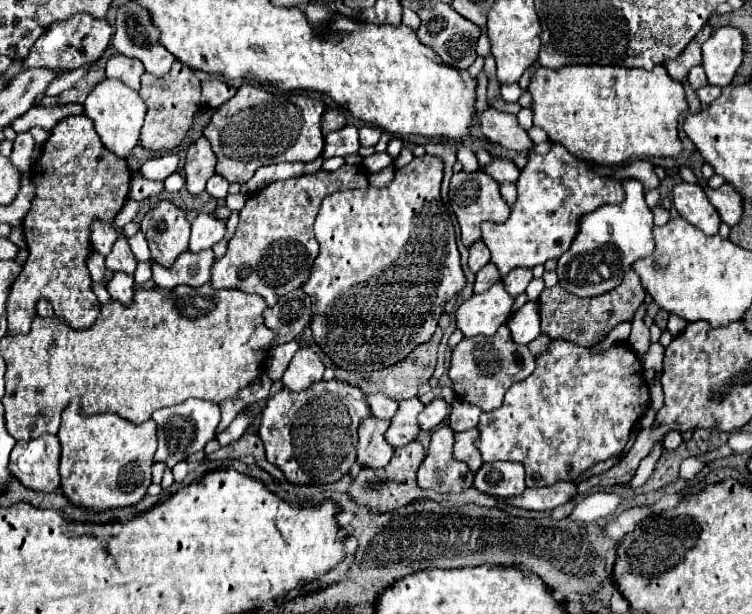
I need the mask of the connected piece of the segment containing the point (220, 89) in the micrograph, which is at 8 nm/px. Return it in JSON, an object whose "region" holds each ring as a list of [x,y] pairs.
{"region":[[[208,79],[202,83],[202,103],[212,109],[218,109],[224,101],[234,97],[234,93],[236,89],[220,79]]]}

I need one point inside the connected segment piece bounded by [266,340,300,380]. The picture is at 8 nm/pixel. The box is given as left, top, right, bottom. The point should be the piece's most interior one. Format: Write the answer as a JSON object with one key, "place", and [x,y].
{"place":[278,359]}

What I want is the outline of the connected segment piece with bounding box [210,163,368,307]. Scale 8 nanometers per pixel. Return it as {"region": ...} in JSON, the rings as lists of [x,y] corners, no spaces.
{"region":[[[344,163],[336,171],[316,171],[312,175],[274,181],[262,187],[258,195],[248,195],[226,255],[212,265],[212,287],[258,293],[268,307],[274,307],[280,297],[300,289],[312,271],[312,263],[318,255],[312,225],[320,211],[322,199],[342,189],[366,185],[366,171],[362,167]]]}

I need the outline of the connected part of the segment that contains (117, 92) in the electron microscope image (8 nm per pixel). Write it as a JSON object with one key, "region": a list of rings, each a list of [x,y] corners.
{"region":[[[104,79],[86,97],[84,113],[94,121],[94,129],[100,135],[102,143],[108,147],[108,151],[126,159],[140,139],[140,127],[146,115],[146,107],[140,95],[124,83],[120,83],[120,79]]]}

